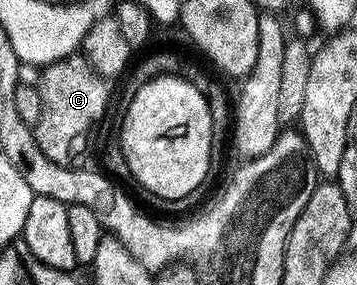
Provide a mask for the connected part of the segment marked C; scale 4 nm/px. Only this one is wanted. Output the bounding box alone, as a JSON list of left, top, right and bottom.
[36,54,111,168]

